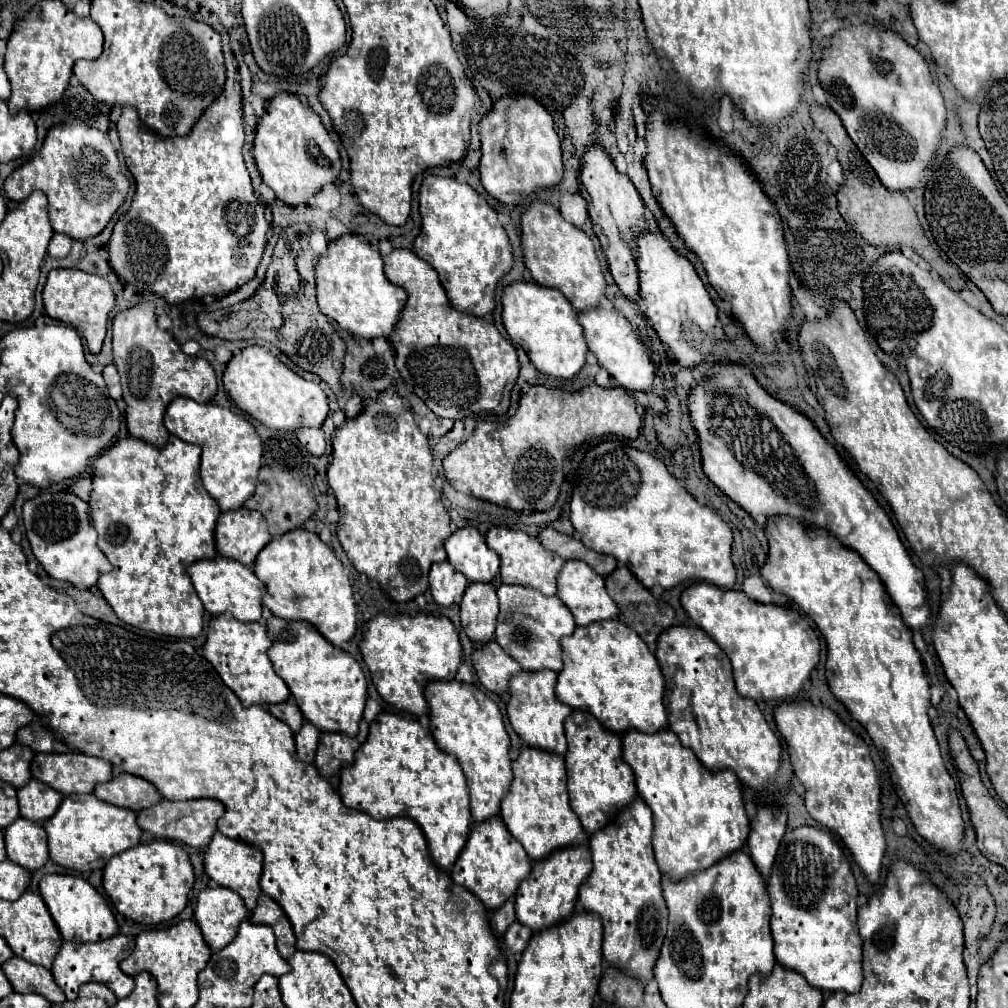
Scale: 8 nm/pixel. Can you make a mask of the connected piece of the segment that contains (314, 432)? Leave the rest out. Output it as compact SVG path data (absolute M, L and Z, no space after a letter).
M298 428L296 436L302 446L306 446L314 456L322 456L326 450L324 432L320 428Z

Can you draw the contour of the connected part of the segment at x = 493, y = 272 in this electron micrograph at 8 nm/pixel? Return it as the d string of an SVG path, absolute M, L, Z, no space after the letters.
M426 176L420 186L420 216L422 230L414 240L414 252L426 260L440 278L440 284L450 300L450 304L472 316L486 316L494 310L494 290L498 280L512 268L512 248L504 228L496 218L496 210L468 184L458 182L456 178L444 176Z

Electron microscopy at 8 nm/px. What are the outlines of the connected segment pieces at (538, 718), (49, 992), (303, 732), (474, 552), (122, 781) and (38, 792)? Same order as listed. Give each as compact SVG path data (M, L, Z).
M538 670L538 672L518 672L510 678L508 686L508 720L514 728L514 732L530 746L542 748L548 752L564 754L566 752L566 736L564 736L564 720L570 716L572 708L562 704L554 696L554 684L556 684L556 672L552 670Z
M12 956L12 960L2 964L2 970L4 970L6 978L10 980L14 992L36 992L36 994L44 996L46 1000L50 1000L52 1004L66 1000L62 988L54 982L52 972L46 970L44 966L38 966L24 958Z
M304 722L304 726L300 728L300 732L296 732L294 738L296 738L298 758L302 762L314 762L316 748L318 748L318 730L310 722Z
M474 526L458 528L444 540L444 548L448 562L470 582L492 582L498 574L500 558Z
M124 772L114 776L112 782L98 784L94 796L108 804L130 808L134 812L150 808L162 800L162 794L156 790L154 784L150 784L140 776L124 774Z
M34 778L18 790L20 816L40 824L46 822L50 816L54 816L62 800L64 796L60 792L56 792L48 784L42 784L40 780L34 780Z

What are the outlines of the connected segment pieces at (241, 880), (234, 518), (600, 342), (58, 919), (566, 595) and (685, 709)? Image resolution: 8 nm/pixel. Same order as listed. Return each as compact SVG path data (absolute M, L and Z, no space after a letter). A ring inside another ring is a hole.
M216 832L210 846L208 846L208 852L204 856L204 870L214 882L218 882L220 886L228 886L236 894L240 894L250 912L256 908L256 900L258 900L258 896L262 892L260 890L262 852L256 846L240 842L240 840L232 840L232 838L224 836L222 832Z
M238 508L232 512L220 512L214 528L214 540L218 554L234 558L244 566L252 566L258 552L270 542L266 520L260 512Z
M602 306L588 308L584 312L578 312L578 322L584 328L588 348L596 354L598 364L608 370L608 374L616 380L618 386L624 386L626 390L650 390L654 380L654 362L650 358L650 352L636 336L630 322L618 310Z
M46 874L40 880L40 894L62 934L68 942L96 942L118 934L116 918L106 900L84 878L70 874Z
M568 560L564 562L560 574L558 574L558 596L564 600L564 604L570 608L574 620L578 626L588 626L592 622L600 620L614 620L618 614L616 604L606 592L604 578L596 574L586 562L582 560Z
M686 622L662 632L656 660L666 680L668 726L686 748L694 750L700 762L712 770L730 768L752 788L762 788L776 776L782 752L780 742L756 702L738 694L728 656L702 628Z

